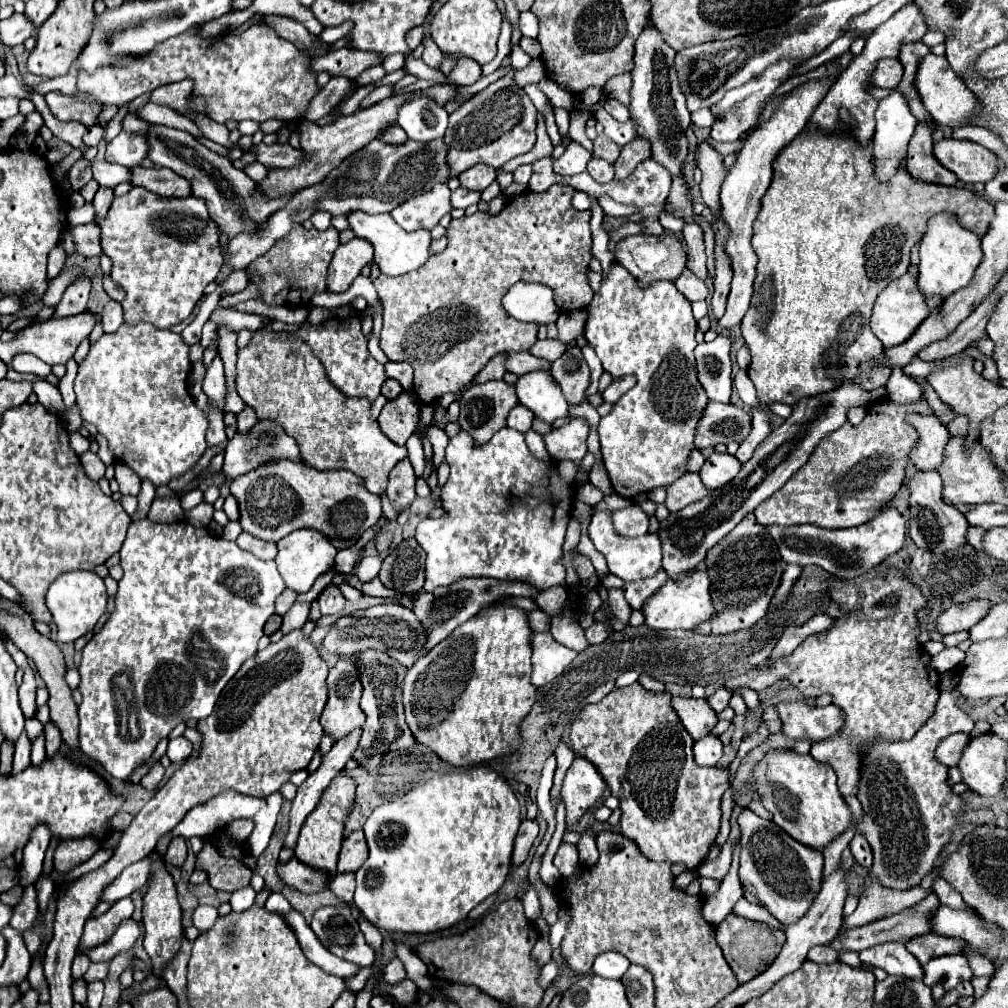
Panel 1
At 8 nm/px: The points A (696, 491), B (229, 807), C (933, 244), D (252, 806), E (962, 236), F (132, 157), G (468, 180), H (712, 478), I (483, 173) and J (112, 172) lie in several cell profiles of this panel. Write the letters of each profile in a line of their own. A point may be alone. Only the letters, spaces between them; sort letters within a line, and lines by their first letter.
A
B D
C E
F
G I
H
J

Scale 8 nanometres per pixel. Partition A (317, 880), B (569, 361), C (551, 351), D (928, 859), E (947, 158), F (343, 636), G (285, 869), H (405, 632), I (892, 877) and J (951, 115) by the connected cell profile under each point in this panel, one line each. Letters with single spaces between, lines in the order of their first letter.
A G
B
C
D I
E
F H
J

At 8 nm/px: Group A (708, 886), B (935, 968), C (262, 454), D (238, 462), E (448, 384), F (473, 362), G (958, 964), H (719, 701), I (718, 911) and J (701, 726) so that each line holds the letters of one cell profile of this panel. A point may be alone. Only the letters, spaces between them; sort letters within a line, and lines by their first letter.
A
B G
C D
E F
H
I
J

